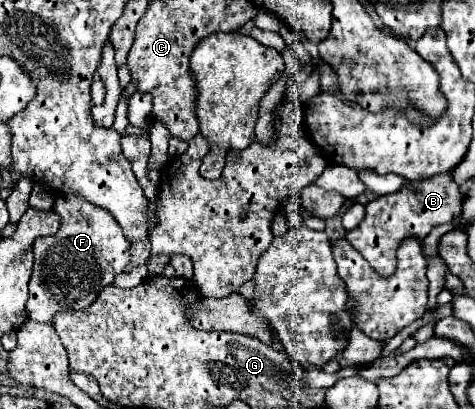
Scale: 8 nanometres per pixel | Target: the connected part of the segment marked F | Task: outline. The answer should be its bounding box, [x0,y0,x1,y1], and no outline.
[27,194,129,322]

